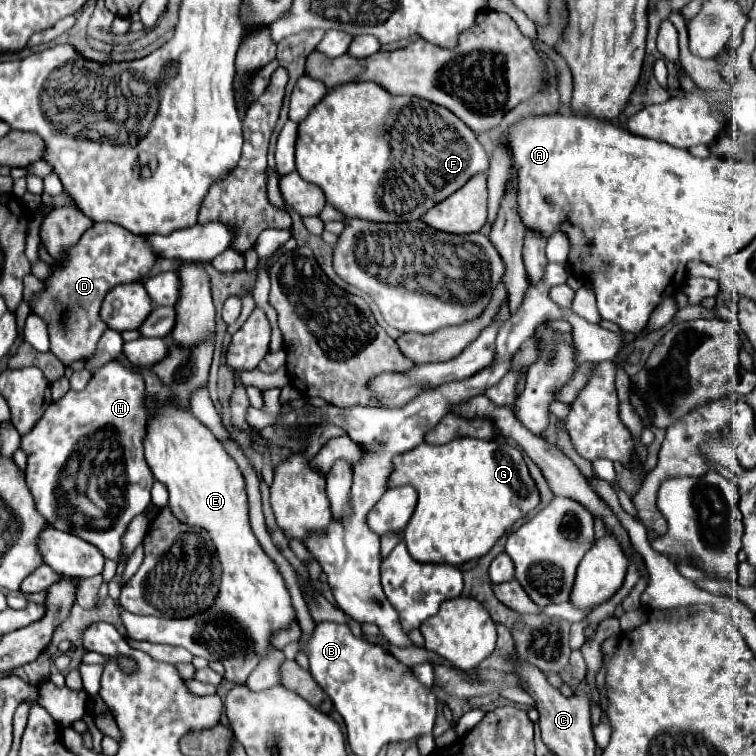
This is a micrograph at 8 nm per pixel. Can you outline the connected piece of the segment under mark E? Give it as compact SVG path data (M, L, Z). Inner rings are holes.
M137 367L145 381L145 401L153 401L151 413L147 413L145 425L145 459L155 475L167 487L168 505L175 517L183 523L199 525L209 531L223 567L219 595L215 605L201 615L189 619L151 619L129 613L119 603L119 581L130 555L143 542L149 529L145 515L136 516L128 525L121 542L121 563L115 577L109 582L109 597L119 609L121 621L127 629L127 637L135 641L165 643L185 647L191 655L221 661L225 667L223 681L245 683L259 659L271 649L269 635L275 629L287 627L295 619L289 591L283 583L277 565L265 555L253 529L249 525L249 505L245 493L245 481L237 463L225 453L217 437L185 407L175 401L173 391L149 369Z

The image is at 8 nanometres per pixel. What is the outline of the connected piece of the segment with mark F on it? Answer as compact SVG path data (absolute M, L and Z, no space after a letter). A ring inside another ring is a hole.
M373 81L345 83L345 85L339 85L339 87L331 89L311 109L309 117L299 123L299 137L297 137L295 157L297 157L297 173L305 181L311 181L313 185L319 185L323 189L325 199L327 199L329 205L333 205L335 209L339 209L347 217L359 217L359 219L369 219L369 221L415 221L419 217L423 217L431 207L435 207L437 203L441 203L443 199L453 195L457 189L461 189L475 173L481 173L481 171L489 169L489 157L487 157L485 149L477 141L475 133L457 115L453 115L449 109L445 109L441 105L435 105L435 103L431 103L427 99L421 99L421 97L391 95L389 91L385 91L381 85L377 85Z

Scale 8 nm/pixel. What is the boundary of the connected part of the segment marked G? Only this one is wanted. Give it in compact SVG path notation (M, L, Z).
M463 437L447 445L421 443L419 447L395 457L395 475L391 475L391 487L399 485L413 485L419 493L419 505L405 527L407 549L419 563L447 563L459 567L467 561L479 559L489 553L507 531L511 531L515 521L523 519L541 503L537 485L529 475L521 451L505 441L501 443L499 439L481 441Z

